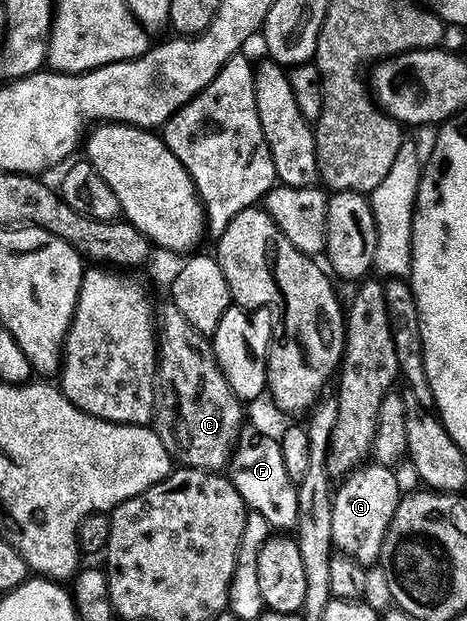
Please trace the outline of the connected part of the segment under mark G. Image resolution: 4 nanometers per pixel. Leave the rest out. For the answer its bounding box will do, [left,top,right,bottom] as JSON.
[333,463,401,567]

